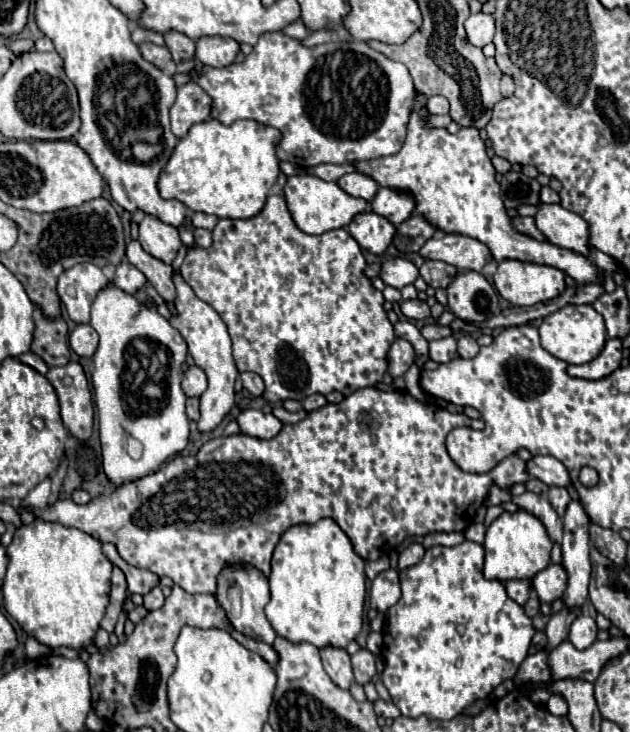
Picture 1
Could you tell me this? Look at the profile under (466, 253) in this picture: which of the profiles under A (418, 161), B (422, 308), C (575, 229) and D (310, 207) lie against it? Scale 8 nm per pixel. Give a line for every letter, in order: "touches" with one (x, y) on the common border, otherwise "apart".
A: touches (473, 238)
B: apart
C: apart
D: apart

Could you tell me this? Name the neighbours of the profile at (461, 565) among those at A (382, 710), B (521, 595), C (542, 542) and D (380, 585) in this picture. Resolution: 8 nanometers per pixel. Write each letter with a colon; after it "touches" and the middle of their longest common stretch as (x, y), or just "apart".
A: touches (395, 705)
B: touches (510, 596)
C: touches (483, 565)
D: touches (400, 592)

